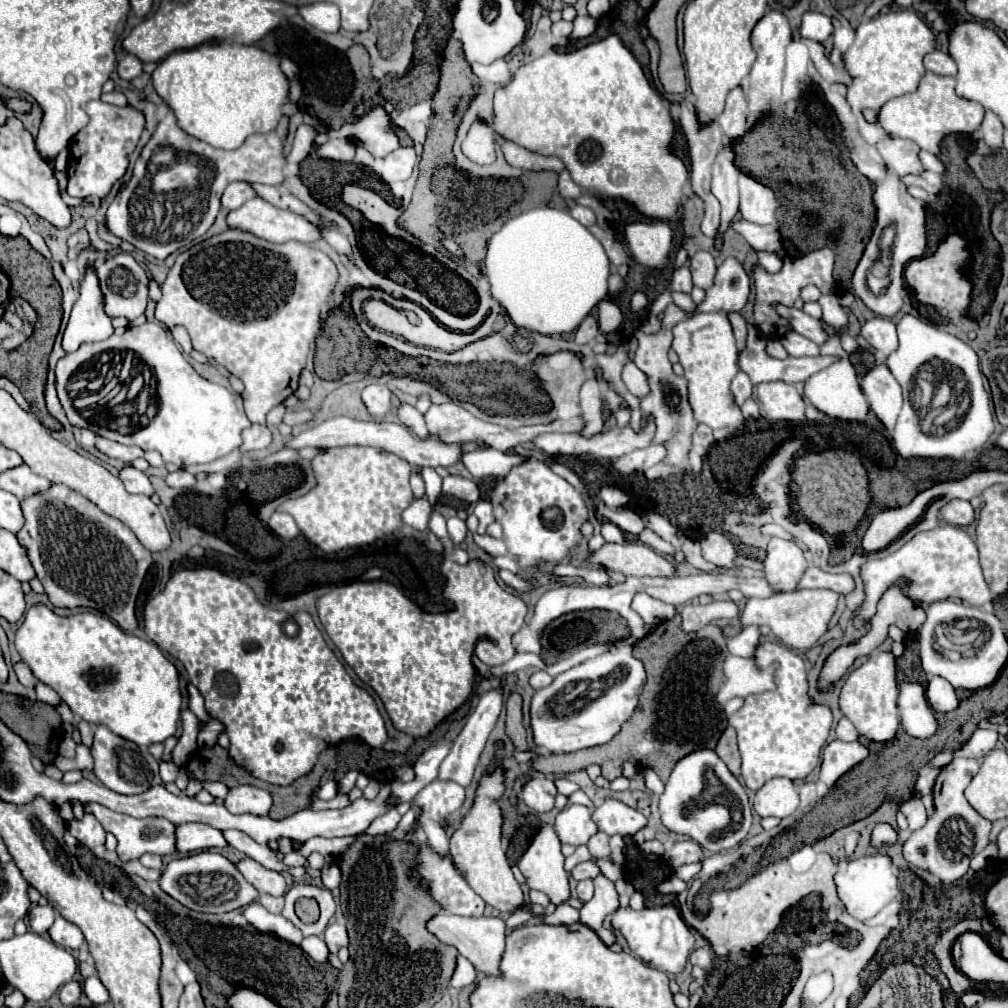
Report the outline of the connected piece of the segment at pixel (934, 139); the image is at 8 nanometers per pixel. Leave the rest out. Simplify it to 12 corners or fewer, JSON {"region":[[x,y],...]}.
{"region":[[925,71],[915,93],[887,101],[879,125],[929,153],[971,133],[985,109],[955,79]]}

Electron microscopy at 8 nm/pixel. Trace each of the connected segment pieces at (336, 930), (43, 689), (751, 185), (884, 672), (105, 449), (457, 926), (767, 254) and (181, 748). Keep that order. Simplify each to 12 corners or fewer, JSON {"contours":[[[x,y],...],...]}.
{"contours":[[[329,923],[325,943],[331,955],[347,945],[347,929]],[[35,683],[35,697],[57,705],[59,695],[45,683]],[[741,173],[739,211],[757,225],[775,223],[769,187]],[[877,651],[847,677],[839,707],[861,735],[899,725],[895,657]],[[97,435],[97,449],[113,459],[131,463],[143,457],[141,447],[121,445]],[[439,911],[427,931],[497,975],[505,921]],[[757,251],[759,265],[769,273],[779,271],[781,251]],[[181,713],[183,733],[171,753],[173,763],[187,763],[197,749],[197,721]]]}

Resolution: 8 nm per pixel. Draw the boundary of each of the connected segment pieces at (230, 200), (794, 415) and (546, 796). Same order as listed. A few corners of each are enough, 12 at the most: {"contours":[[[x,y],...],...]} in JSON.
{"contours":[[[229,183],[221,195],[221,207],[241,207],[255,193],[249,183]],[[783,381],[759,383],[773,421],[805,421],[805,401]],[[545,775],[531,777],[519,799],[533,811],[553,809],[555,785]]]}

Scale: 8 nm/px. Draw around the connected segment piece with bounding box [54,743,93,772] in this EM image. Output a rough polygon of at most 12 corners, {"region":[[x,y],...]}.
{"region":[[79,743],[77,757],[70,762],[54,762],[62,772],[91,769],[89,749]]}

